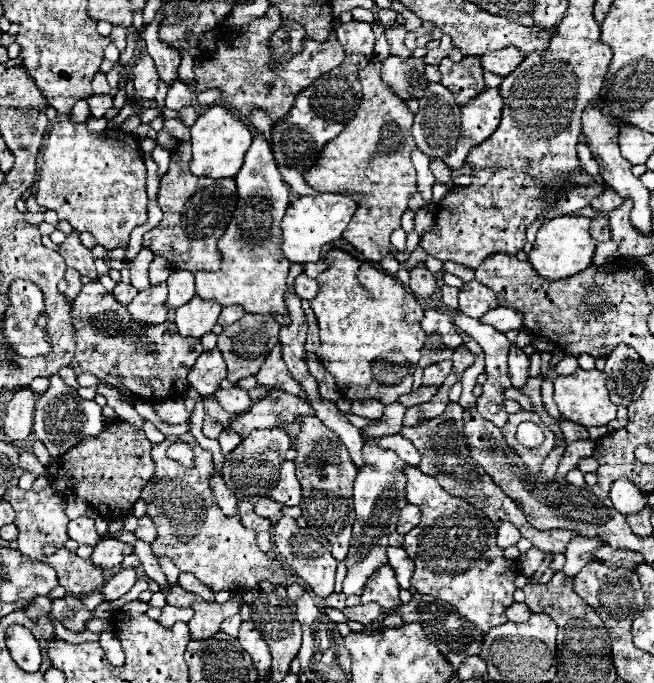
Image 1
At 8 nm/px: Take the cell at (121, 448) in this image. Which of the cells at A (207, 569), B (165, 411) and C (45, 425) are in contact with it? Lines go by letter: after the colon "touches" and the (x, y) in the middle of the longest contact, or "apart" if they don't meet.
A: touches (153, 471)
B: apart
C: touches (83, 441)

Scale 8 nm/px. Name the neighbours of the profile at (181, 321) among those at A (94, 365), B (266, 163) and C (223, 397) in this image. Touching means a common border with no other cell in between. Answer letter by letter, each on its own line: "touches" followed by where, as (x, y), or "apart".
A: touches (183, 335)
B: touches (209, 300)
C: apart

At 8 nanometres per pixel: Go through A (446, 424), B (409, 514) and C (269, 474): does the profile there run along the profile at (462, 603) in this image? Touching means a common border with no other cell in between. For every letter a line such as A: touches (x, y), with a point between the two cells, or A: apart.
A: touches (457, 497)
B: touches (420, 518)
C: apart

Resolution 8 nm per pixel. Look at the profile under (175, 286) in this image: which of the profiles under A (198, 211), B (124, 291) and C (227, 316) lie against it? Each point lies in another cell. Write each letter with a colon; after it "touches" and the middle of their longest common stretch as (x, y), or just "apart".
A: touches (183, 269)
B: apart
C: apart

